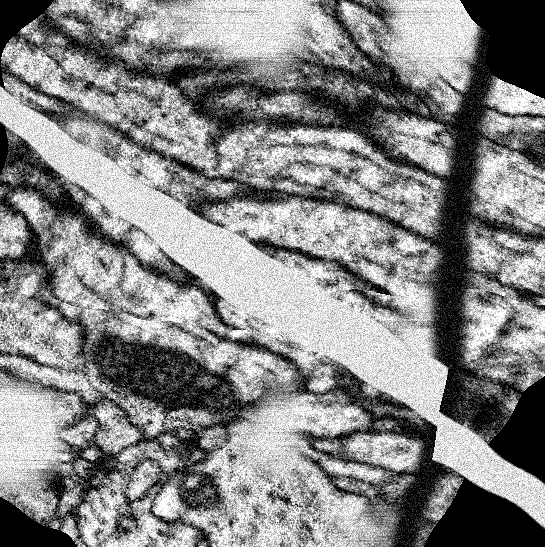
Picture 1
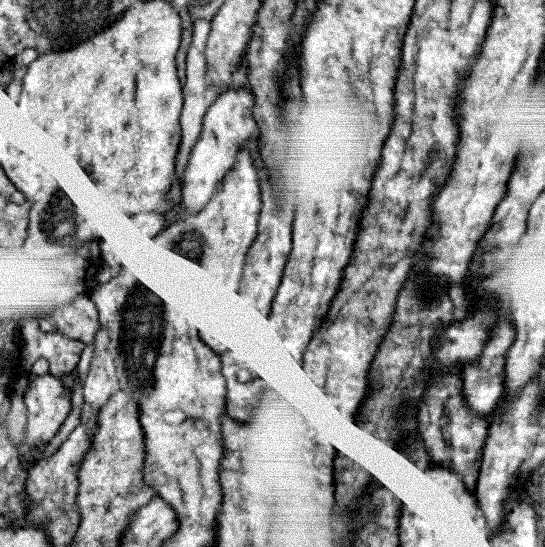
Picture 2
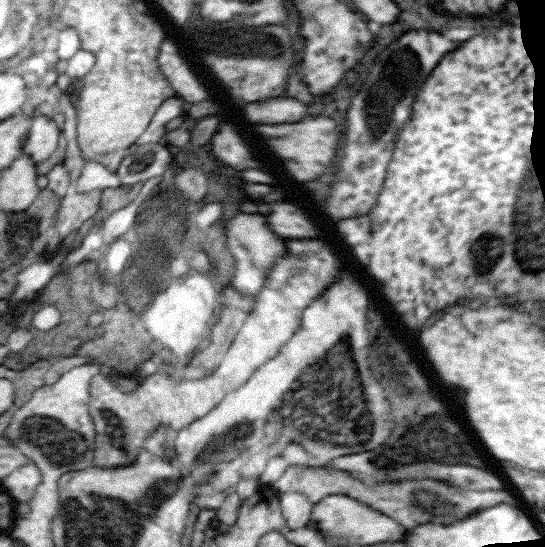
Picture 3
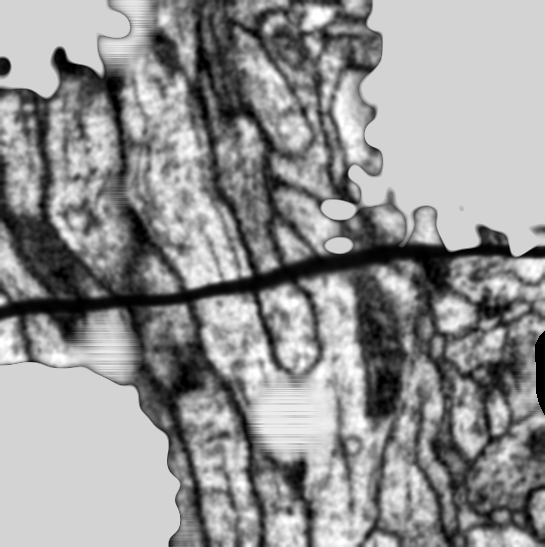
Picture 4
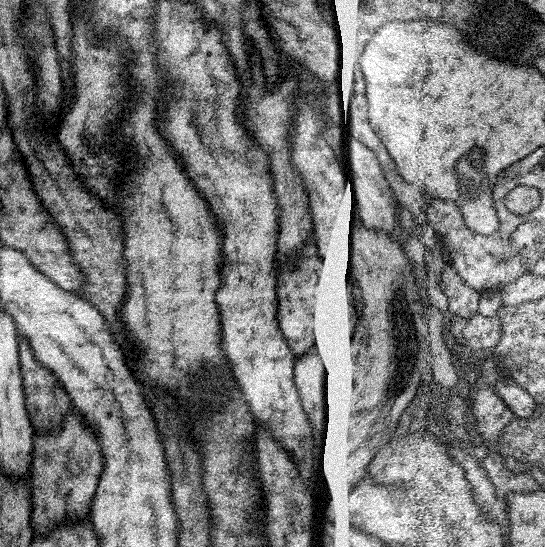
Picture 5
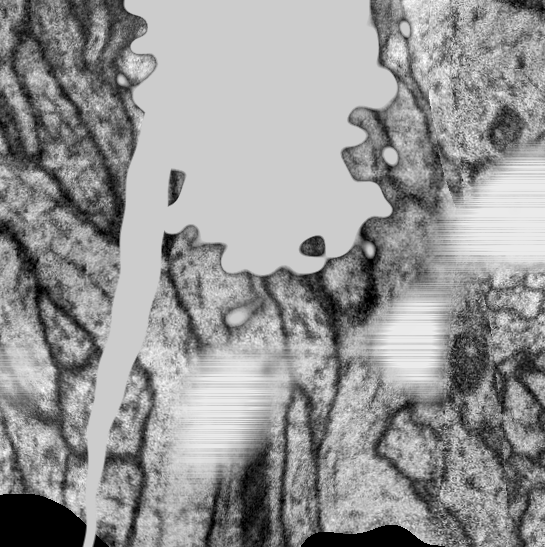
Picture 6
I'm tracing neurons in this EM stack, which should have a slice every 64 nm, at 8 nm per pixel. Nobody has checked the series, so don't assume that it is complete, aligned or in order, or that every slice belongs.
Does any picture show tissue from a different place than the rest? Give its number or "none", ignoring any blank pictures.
3

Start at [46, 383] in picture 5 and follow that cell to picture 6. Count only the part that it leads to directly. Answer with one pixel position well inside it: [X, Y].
[67, 342]

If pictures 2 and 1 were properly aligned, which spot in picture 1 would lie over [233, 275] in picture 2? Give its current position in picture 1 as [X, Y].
[215, 340]

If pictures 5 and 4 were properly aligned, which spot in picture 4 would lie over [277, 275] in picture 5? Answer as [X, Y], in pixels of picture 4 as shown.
[261, 307]

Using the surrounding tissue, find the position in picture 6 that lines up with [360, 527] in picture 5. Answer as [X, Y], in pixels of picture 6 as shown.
[399, 469]

